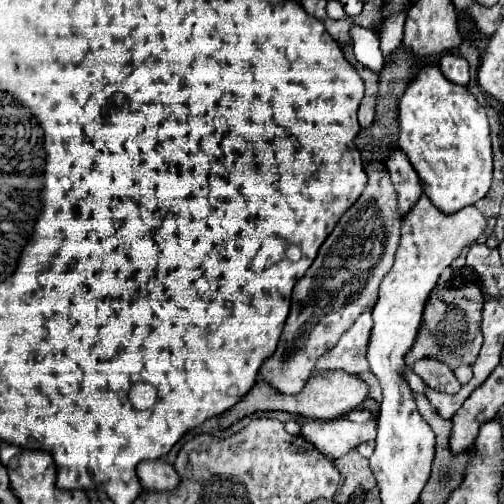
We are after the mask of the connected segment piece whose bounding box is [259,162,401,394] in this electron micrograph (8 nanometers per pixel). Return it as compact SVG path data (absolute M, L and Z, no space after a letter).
M367 162L367 184L359 200L343 214L343 218L337 222L335 230L327 236L323 246L319 248L319 254L307 274L295 284L293 298L291 298L291 312L285 322L285 330L279 338L277 350L271 358L267 358L261 366L261 378L271 384L281 394L297 394L307 382L307 376L311 374L315 360L325 354L329 348L337 344L341 334L345 334L365 312L365 308L373 308L377 302L377 292L381 286L381 280L389 272L395 260L397 242L401 242L401 220L397 220L397 192L393 188L393 182L389 180L389 170L383 162Z

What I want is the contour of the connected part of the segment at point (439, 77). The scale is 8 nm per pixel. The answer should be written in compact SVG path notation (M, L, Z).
M437 64L425 66L407 84L399 100L399 146L421 178L423 192L445 214L481 200L493 174L493 150L487 112L465 88L449 82Z

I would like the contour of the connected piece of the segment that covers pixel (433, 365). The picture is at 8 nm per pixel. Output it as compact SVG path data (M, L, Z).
M421 358L413 364L413 372L417 372L425 384L437 392L445 392L445 394L457 394L461 384L457 382L453 370L437 360L437 358Z

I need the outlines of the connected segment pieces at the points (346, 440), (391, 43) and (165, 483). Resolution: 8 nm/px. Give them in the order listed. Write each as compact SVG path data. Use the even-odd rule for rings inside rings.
M337 418L329 422L321 420L309 420L301 428L301 436L315 444L321 452L341 458L351 448L355 448L361 442L374 440L377 434L376 420L368 424L355 424L347 418Z
M397 12L391 14L384 21L383 29L381 30L381 51L383 56L387 58L403 40L403 26L405 26L405 12Z
M155 460L155 462L141 462L137 466L137 476L141 480L143 490L151 492L163 492L163 490L173 490L179 482L177 472L173 470L171 464L163 462L163 460Z

